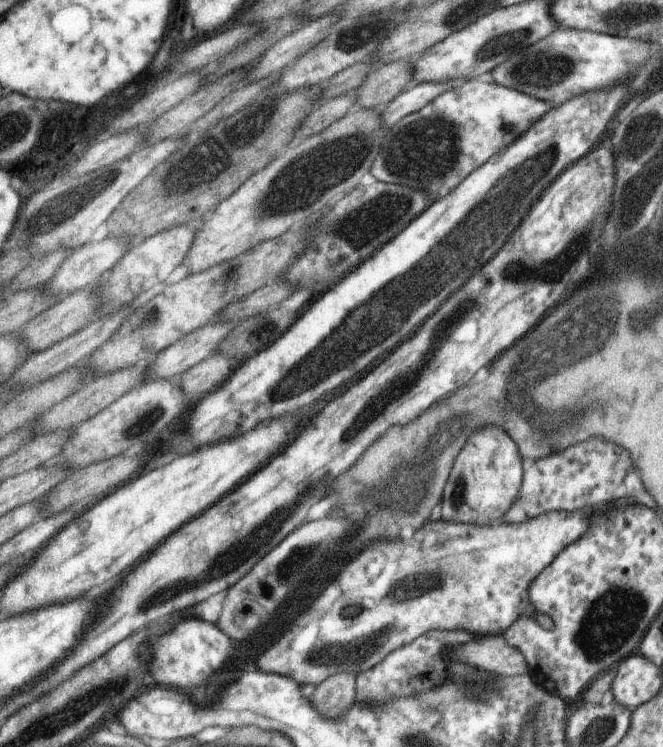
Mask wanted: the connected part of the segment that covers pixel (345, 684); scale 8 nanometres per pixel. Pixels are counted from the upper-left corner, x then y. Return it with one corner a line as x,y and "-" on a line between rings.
349,673
334,674
307,690
312,706
327,719
338,719
355,702
356,677

